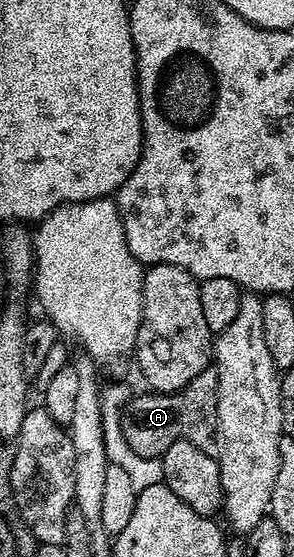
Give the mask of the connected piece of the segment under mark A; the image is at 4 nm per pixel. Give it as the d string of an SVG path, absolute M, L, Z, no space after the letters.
M208 366L194 379L193 386L184 388L181 392L146 390L143 396L135 395L129 401L128 410L122 413L123 434L128 446L137 455L160 458L168 450L168 446L172 446L172 442L187 440L200 446L204 454L217 456L219 445L208 443L209 440L215 439L216 420L211 409L210 412L206 409L206 400L202 397L202 392L213 393L217 387L218 369Z

